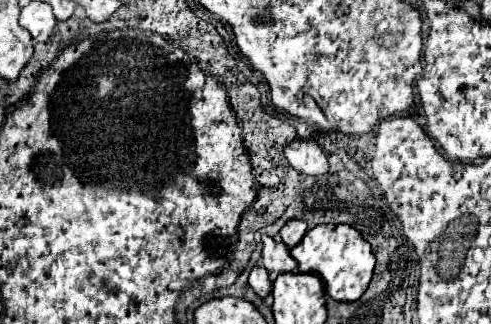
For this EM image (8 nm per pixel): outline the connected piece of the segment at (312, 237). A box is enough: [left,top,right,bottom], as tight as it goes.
[279,222,375,302]

